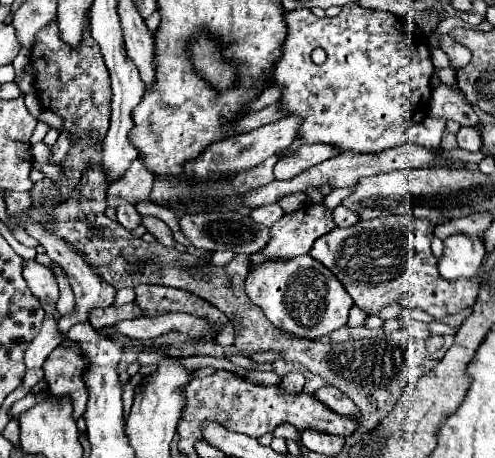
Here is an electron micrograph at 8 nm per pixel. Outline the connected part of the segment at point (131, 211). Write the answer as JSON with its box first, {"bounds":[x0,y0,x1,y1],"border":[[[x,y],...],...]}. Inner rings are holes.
{"bounds":[116,203,142,232],"border":[[[121,203],[119,205],[116,215],[117,221],[129,232],[136,229],[140,225],[142,219],[136,207],[127,203]]]}

